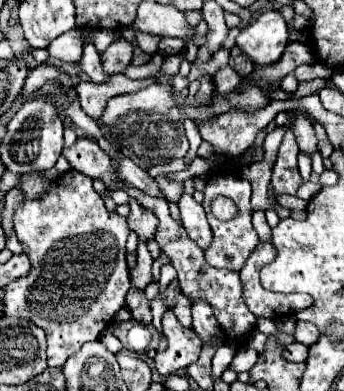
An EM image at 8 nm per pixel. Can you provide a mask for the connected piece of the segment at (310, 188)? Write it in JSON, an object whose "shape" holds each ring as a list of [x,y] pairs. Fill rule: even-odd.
{"shape":[[[307,182],[304,183],[296,193],[296,196],[309,202],[318,191],[320,191],[321,185],[319,183]]]}

